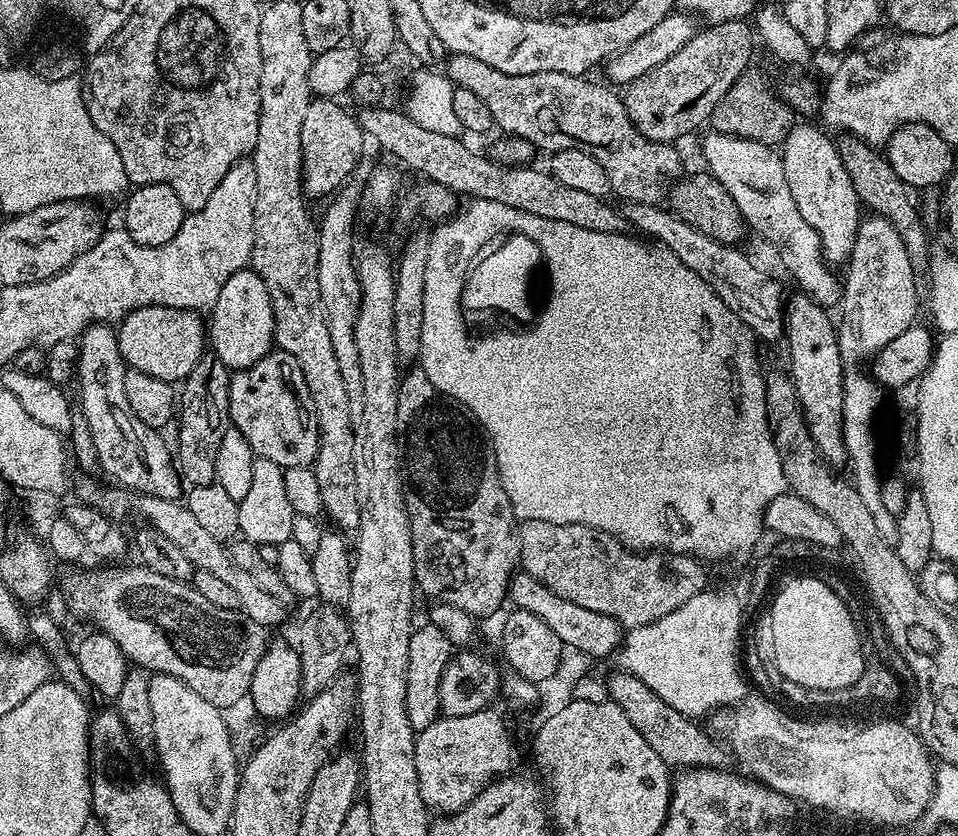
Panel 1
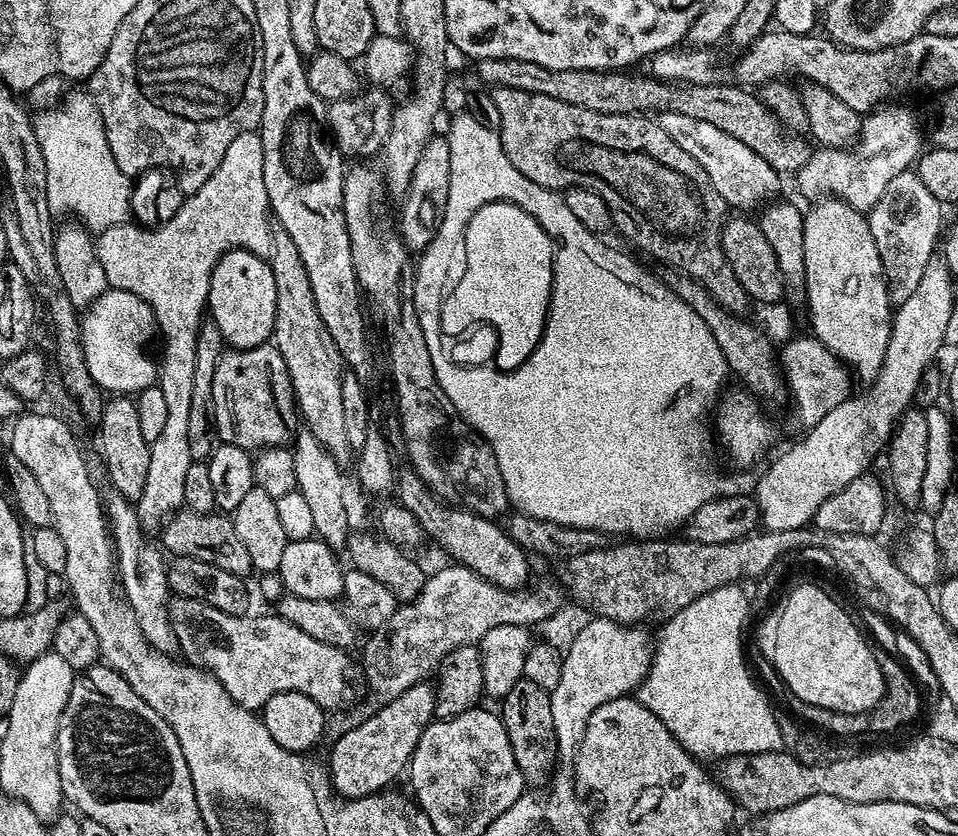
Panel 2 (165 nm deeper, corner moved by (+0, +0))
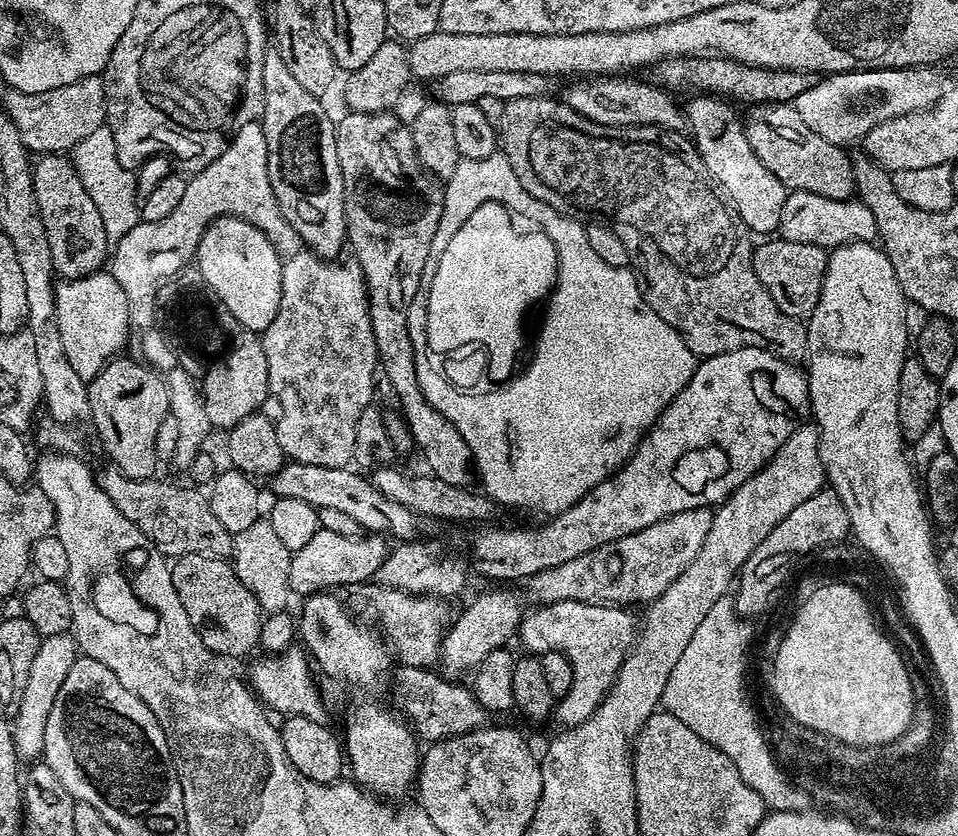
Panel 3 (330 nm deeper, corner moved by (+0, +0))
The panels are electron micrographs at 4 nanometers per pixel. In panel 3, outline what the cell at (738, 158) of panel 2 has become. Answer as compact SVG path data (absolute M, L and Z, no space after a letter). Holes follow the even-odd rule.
M625 75L604 76L601 78L588 78L583 82L576 82L572 89L565 96L562 96L563 103L568 105L570 110L582 114L582 118L590 118L590 122L598 122L607 128L659 128L669 132L683 133L686 128L686 116L676 105L676 100L671 91L665 90L661 85L655 82L647 84L644 80L632 80L636 78L627 78Z

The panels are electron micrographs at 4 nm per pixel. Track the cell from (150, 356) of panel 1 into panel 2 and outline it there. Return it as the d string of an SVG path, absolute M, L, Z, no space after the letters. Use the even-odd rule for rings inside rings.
M109 287L103 294L98 297L96 301L90 304L87 308L83 309L80 316L80 328L81 328L81 344L82 350L85 352L86 367L90 372L91 378L97 384L97 386L108 394L135 394L153 387L157 383L156 380L156 364L152 361L152 356L148 353L148 343L152 339L157 339L158 329L156 327L156 319L152 313L152 307L145 302L142 298L138 298L138 294L130 294L130 290L118 290L117 288Z

